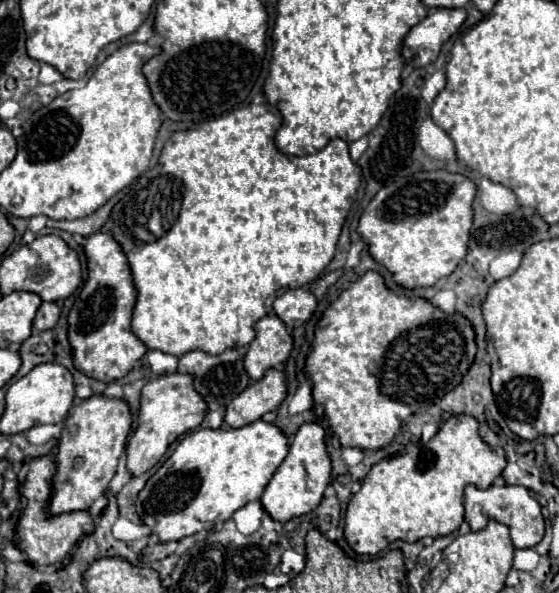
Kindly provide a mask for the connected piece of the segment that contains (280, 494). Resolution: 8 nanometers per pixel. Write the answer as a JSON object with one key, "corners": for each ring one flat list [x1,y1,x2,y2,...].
{"corners":[[303,424,289,446,287,458,281,462,281,466,269,480,259,500,273,520,287,522,295,516,311,512,321,502,329,482,331,482,331,462,325,450,325,430,319,424]]}

